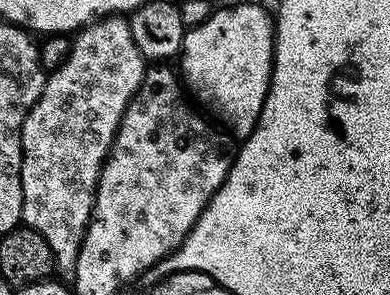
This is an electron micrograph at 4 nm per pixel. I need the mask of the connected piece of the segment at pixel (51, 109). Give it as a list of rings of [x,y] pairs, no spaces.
[[[122,16],[99,17],[73,35],[70,43],[70,55],[64,60],[64,64],[60,64],[55,70],[49,71],[41,96],[38,97],[36,104],[30,109],[24,120],[22,125],[22,187],[24,188],[22,221],[36,232],[40,232],[40,236],[44,236],[44,240],[48,240],[48,248],[52,248],[54,264],[59,275],[61,273],[66,274],[66,276],[73,275],[76,268],[76,260],[80,256],[80,248],[82,247],[82,237],[86,234],[86,225],[90,223],[90,213],[94,207],[94,193],[98,187],[98,177],[102,171],[102,165],[106,163],[106,158],[110,155],[110,149],[114,143],[120,120],[124,116],[128,104],[136,96],[147,69],[146,59],[143,58],[140,48],[136,48],[136,40],[132,40],[132,28],[129,21]]]

